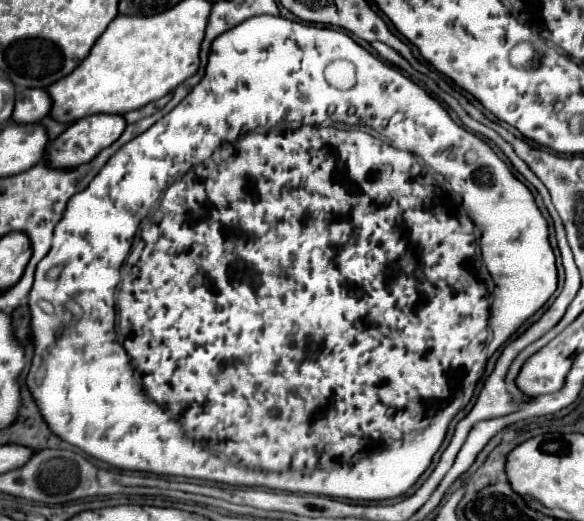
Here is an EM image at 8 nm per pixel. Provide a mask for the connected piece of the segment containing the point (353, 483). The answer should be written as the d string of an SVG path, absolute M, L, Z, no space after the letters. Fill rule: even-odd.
M254 16L240 26L220 34L210 48L208 64L204 78L194 86L194 90L162 120L158 120L152 128L148 128L144 134L136 136L132 142L120 148L96 174L96 178L88 184L84 192L78 192L68 202L68 208L64 212L64 218L58 222L54 230L54 242L52 250L46 254L46 258L36 268L36 280L30 290L30 314L32 314L32 332L34 332L34 344L36 354L32 360L32 370L28 376L28 386L32 396L36 398L40 412L44 420L48 422L50 430L60 436L62 440L70 442L72 446L78 446L86 454L108 462L110 466L122 468L122 470L138 470L138 472L154 472L160 476L184 476L184 478L198 478L198 480L212 480L212 482L224 482L234 486L264 486L274 490L288 490L288 492L300 492L300 490L326 490L326 496L330 498L346 498L346 500L390 500L402 496L430 466L432 456L438 452L444 436L446 436L446 424L452 418L438 418L444 410L456 410L458 406L468 404L466 400L472 398L474 386L484 374L486 360L520 328L520 324L530 318L556 290L558 274L554 264L554 252L548 242L548 224L544 216L540 214L532 192L508 170L508 166L494 154L494 150L476 134L460 128L450 114L432 98L428 96L420 86L416 86L410 78L406 78L400 70L394 66L382 62L378 56L364 50L360 44L356 44L348 34L332 30L332 28L318 28L313 24L303 24L282 18L282 16ZM336 58L346 58L356 64L358 68L358 82L350 90L336 90L324 80L324 68L328 62ZM302 94L306 94L310 102L302 102ZM482 272L490 274L490 280L494 284L492 296L488 292L486 280ZM116 300L118 300L118 332L116 332ZM44 366L44 378L40 384L34 380L34 372ZM436 422L436 430L430 428L430 424Z

